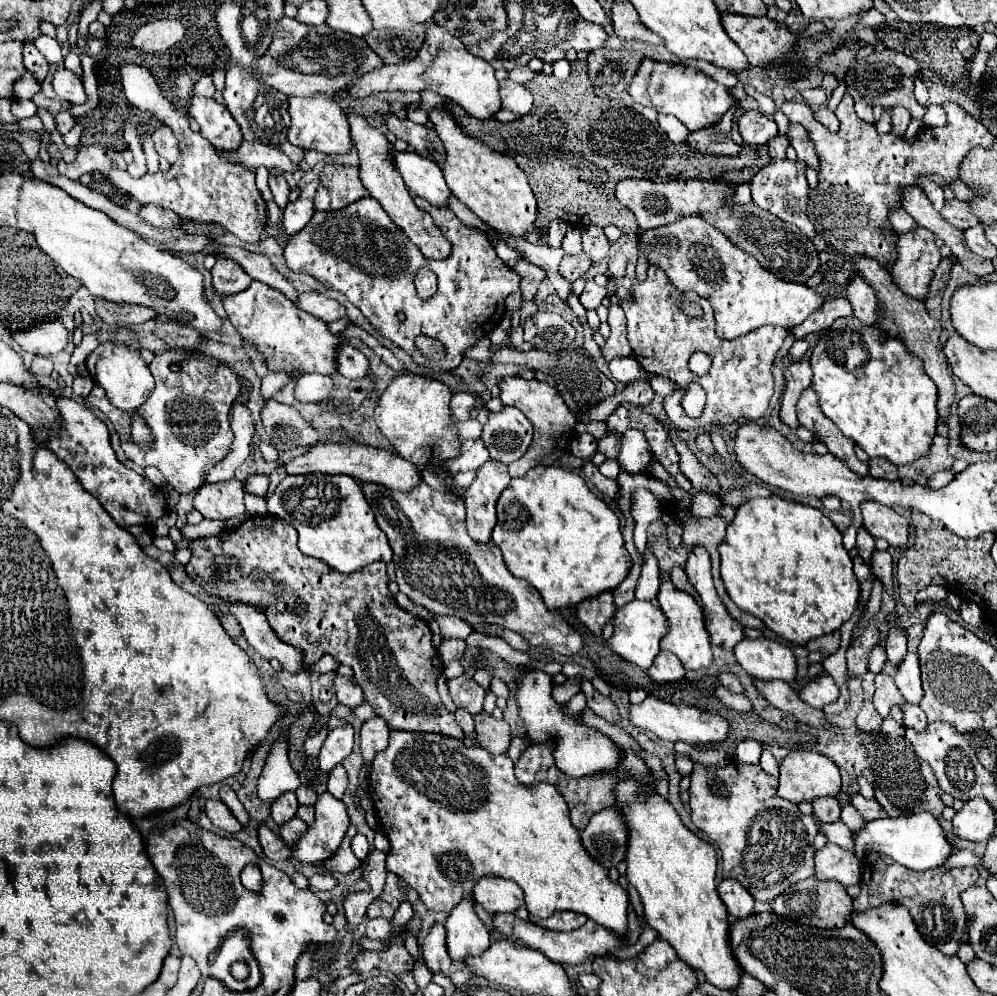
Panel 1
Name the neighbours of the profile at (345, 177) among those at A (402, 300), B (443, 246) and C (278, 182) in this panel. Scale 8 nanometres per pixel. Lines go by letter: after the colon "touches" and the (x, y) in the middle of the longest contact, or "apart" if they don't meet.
A: touches (341, 208)
B: touches (362, 182)
C: apart

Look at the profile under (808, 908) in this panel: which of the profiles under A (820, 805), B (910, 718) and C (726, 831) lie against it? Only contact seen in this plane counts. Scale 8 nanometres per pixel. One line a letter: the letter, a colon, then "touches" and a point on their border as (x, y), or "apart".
A: apart
B: apart
C: touches (790, 886)

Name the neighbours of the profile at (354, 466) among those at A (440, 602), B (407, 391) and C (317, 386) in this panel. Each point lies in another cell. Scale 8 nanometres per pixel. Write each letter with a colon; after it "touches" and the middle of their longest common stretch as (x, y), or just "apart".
A: touches (392, 488)
B: touches (404, 458)
C: apart

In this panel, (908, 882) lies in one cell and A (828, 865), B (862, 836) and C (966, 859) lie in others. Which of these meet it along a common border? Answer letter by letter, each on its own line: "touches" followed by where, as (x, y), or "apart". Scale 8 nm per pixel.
A: touches (861, 870)
B: touches (898, 862)
C: touches (959, 867)

